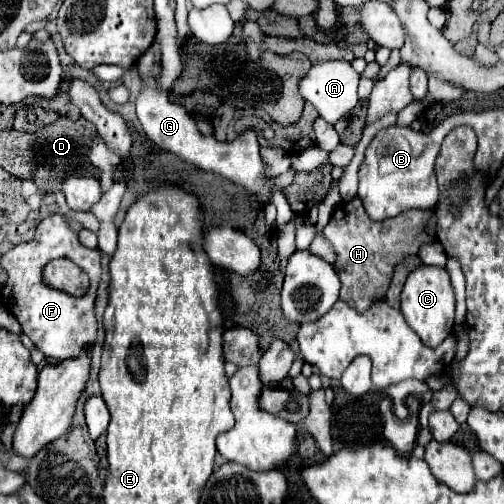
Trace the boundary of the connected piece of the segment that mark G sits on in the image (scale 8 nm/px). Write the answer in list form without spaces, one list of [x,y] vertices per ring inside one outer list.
[[[150,47],[148,53],[140,55],[140,59],[136,61],[138,67],[138,75],[142,79],[142,89],[136,101],[136,113],[138,113],[138,121],[142,123],[144,133],[162,149],[178,155],[180,159],[184,159],[186,163],[196,165],[198,169],[204,171],[212,171],[222,175],[224,179],[234,181],[236,185],[246,187],[252,195],[268,181],[266,177],[262,177],[264,171],[264,163],[260,161],[260,145],[258,145],[258,135],[254,129],[244,131],[238,139],[234,139],[232,143],[220,143],[216,141],[212,135],[202,135],[196,127],[196,121],[186,113],[186,109],[182,105],[172,105],[168,101],[168,91],[158,87],[158,77],[162,73],[162,63],[158,61],[154,49]]]

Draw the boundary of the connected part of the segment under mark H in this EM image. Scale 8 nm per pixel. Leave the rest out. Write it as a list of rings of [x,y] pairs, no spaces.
[[[354,199],[350,203],[340,203],[336,207],[330,223],[324,227],[324,235],[338,253],[334,269],[342,281],[340,299],[348,301],[348,305],[362,311],[368,309],[372,301],[382,299],[382,295],[388,291],[396,259],[408,253],[416,253],[420,245],[436,239],[436,215],[432,209],[406,211],[392,219],[372,221],[362,201]]]

